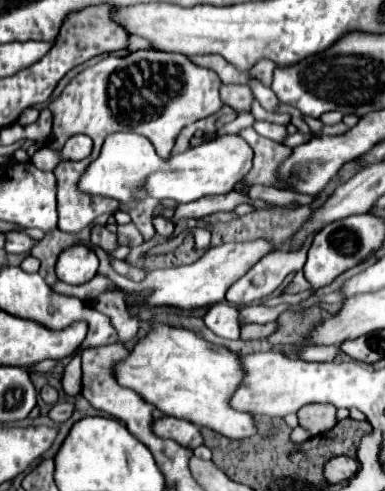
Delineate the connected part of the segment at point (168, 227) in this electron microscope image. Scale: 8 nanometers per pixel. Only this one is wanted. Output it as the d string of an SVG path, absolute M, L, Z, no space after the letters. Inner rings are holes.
M155 217L153 219L153 225L155 225L155 231L159 233L159 235L163 235L163 237L171 237L171 233L173 233L173 223L169 221L169 219L165 219L165 217Z

